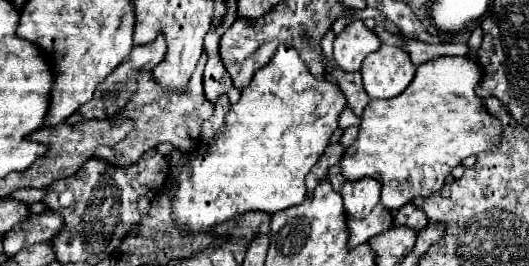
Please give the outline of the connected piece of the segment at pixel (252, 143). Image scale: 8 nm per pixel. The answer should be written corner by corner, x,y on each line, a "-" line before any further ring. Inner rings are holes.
280,44
276,56
252,76
252,84
248,84
248,88
242,90
240,100
230,106
224,128
216,132
202,160
194,158
182,168
172,198
174,222
184,230
210,232
216,224
248,210
264,210
272,214
304,202
306,174
330,144
332,132
338,128
338,118
346,106
348,100
338,84
316,80
296,54
296,48

